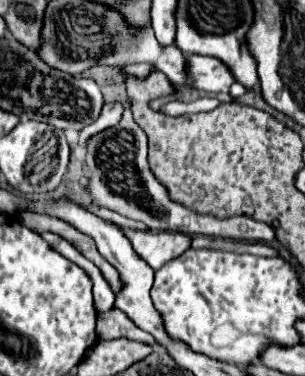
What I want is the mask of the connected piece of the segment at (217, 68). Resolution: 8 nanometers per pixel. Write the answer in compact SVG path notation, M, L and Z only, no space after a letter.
M188 55L186 63L188 63L188 87L192 89L218 95L228 93L230 85L234 83L228 67L216 57Z

